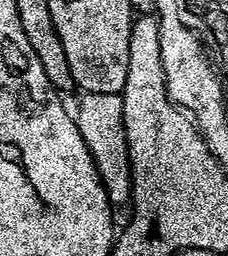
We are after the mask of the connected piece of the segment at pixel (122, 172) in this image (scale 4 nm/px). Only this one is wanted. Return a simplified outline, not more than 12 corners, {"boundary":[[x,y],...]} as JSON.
{"boundary":[[81,93],[75,120],[114,207],[133,178],[120,93]]}

